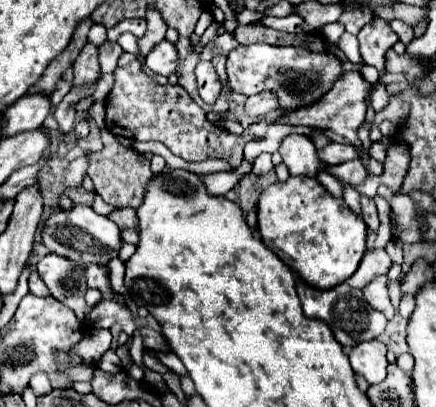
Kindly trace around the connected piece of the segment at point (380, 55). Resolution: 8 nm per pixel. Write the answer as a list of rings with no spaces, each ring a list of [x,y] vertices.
[[[373,19],[363,27],[361,37],[361,57],[367,65],[377,67],[381,73],[385,71],[385,53],[391,49],[399,39],[395,31],[389,27],[387,21],[383,19]]]

